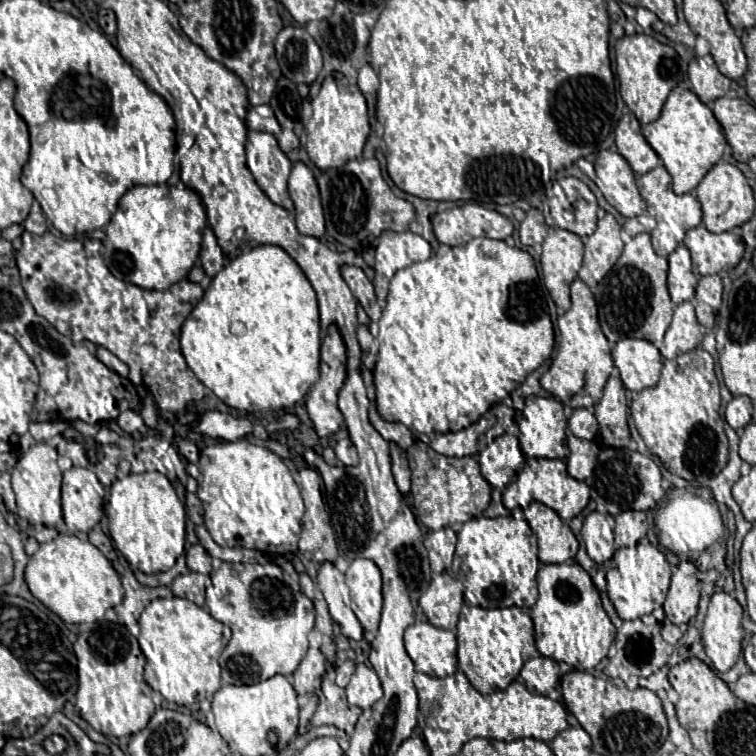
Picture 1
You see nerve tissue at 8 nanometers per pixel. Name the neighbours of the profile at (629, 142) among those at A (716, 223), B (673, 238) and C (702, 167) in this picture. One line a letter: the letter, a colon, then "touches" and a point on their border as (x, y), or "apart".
A: apart
B: touches (648, 170)
C: touches (650, 144)

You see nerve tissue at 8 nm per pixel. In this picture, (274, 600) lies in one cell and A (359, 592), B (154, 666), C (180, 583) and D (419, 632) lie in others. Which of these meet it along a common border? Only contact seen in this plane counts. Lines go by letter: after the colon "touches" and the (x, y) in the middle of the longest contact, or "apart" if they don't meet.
A: apart
B: touches (219, 665)
C: touches (204, 591)
D: apart

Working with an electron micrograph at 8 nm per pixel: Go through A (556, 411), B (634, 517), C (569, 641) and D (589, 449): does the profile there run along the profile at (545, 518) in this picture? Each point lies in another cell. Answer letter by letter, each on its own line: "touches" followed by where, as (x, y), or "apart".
A: apart
B: apart
C: touches (557, 562)
D: apart

